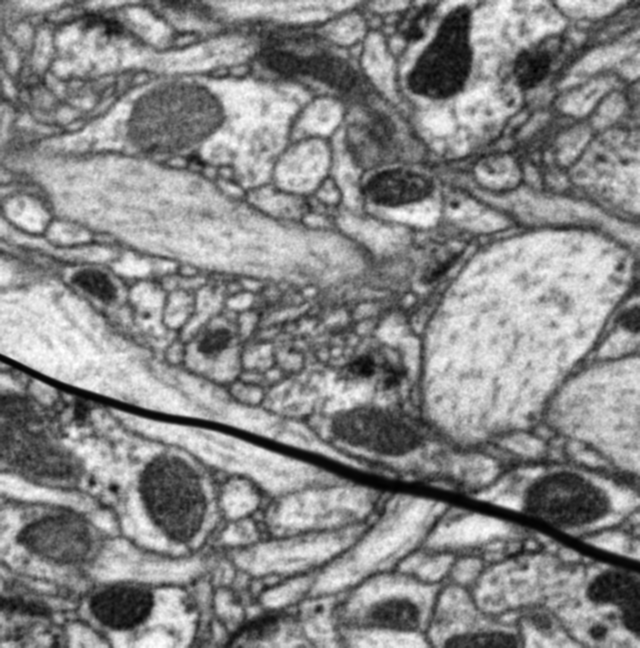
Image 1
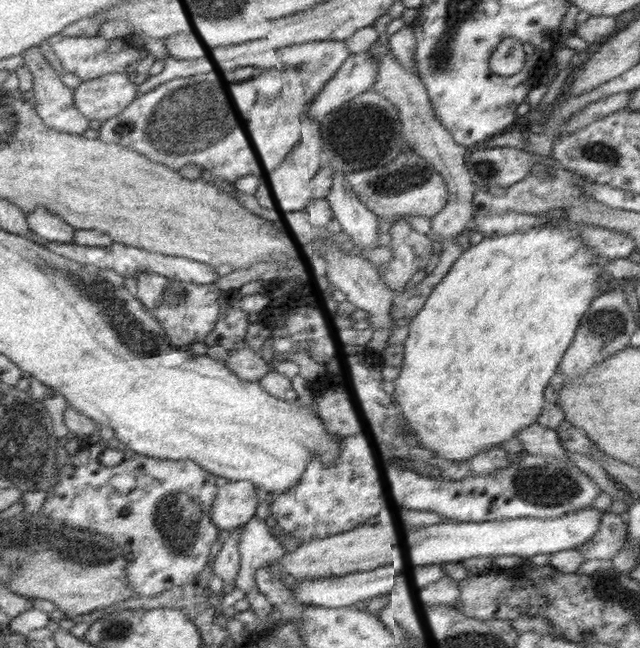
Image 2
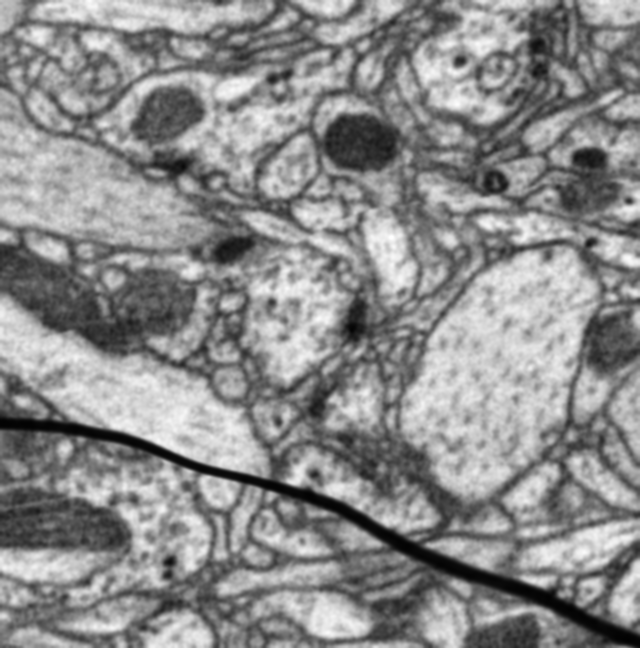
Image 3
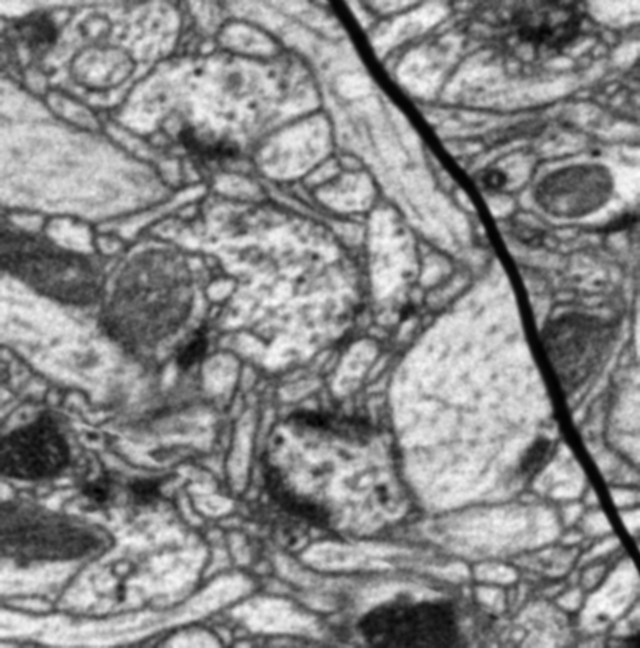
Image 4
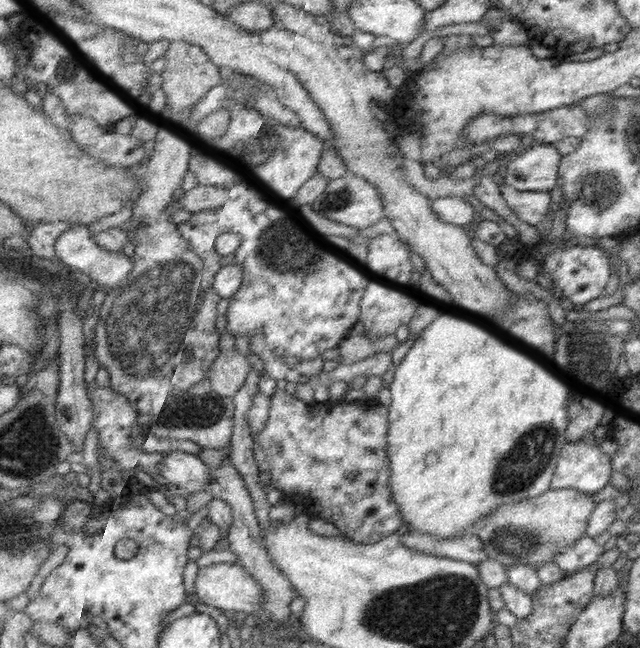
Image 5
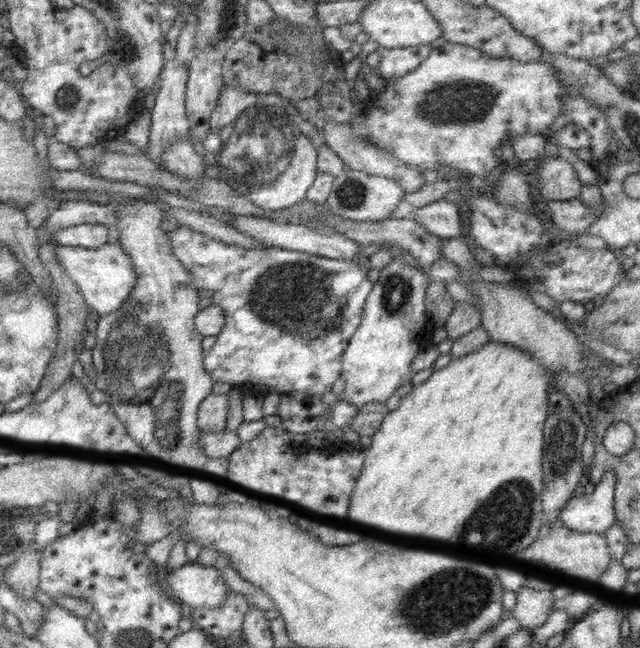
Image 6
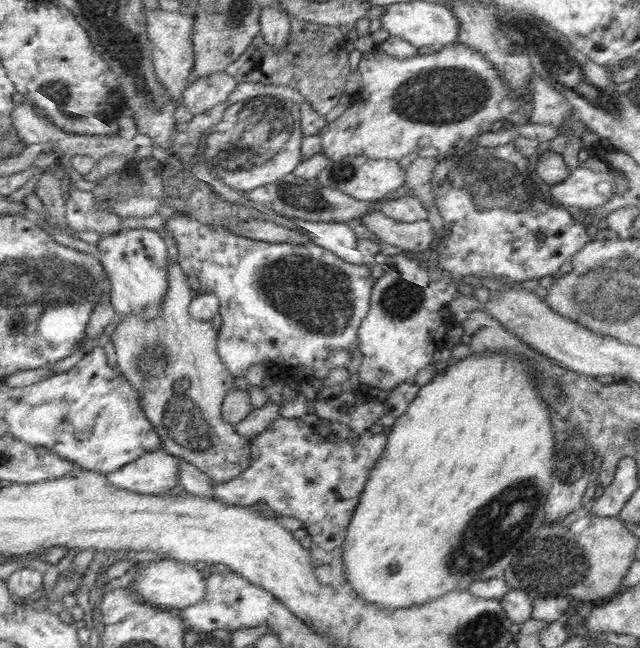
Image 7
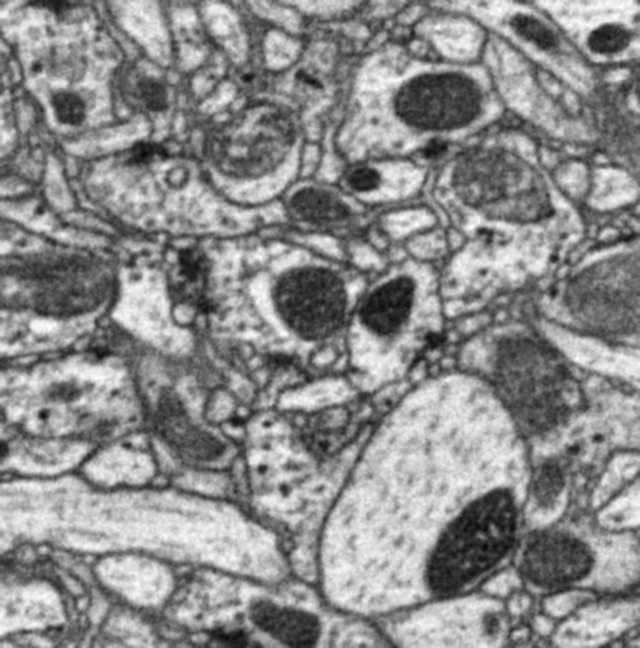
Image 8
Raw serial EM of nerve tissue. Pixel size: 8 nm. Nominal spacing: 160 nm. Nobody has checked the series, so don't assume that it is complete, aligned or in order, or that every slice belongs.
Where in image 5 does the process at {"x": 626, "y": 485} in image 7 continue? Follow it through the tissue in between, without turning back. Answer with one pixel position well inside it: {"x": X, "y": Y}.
{"x": 579, "y": 466}

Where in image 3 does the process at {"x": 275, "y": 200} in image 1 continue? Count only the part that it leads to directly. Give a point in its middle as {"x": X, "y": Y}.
{"x": 327, "y": 216}

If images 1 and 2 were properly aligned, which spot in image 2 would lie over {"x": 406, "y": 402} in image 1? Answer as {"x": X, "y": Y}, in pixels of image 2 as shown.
{"x": 399, "y": 382}

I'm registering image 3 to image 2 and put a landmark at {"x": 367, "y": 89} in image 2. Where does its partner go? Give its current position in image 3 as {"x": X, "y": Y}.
{"x": 362, "y": 100}

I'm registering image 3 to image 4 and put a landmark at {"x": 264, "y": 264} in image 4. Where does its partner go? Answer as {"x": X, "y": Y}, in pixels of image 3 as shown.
{"x": 269, "y": 280}

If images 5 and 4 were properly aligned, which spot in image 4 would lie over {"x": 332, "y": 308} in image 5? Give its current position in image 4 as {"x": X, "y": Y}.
{"x": 321, "y": 321}

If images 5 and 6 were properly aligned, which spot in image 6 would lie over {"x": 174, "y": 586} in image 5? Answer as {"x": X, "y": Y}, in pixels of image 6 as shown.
{"x": 166, "y": 592}

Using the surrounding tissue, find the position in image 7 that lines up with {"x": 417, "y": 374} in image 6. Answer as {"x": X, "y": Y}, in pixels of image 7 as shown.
{"x": 434, "y": 353}

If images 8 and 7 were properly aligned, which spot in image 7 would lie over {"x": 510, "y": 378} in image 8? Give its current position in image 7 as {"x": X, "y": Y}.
{"x": 525, "y": 385}

